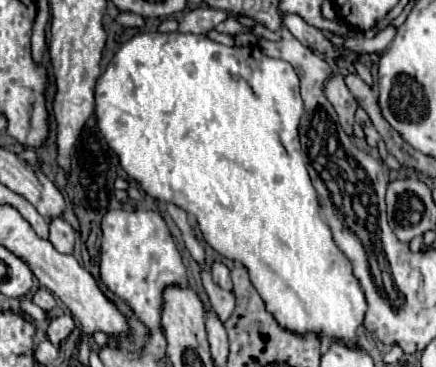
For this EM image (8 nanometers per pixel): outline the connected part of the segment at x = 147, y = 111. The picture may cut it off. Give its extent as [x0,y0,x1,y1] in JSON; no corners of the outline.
[94,32,368,348]

